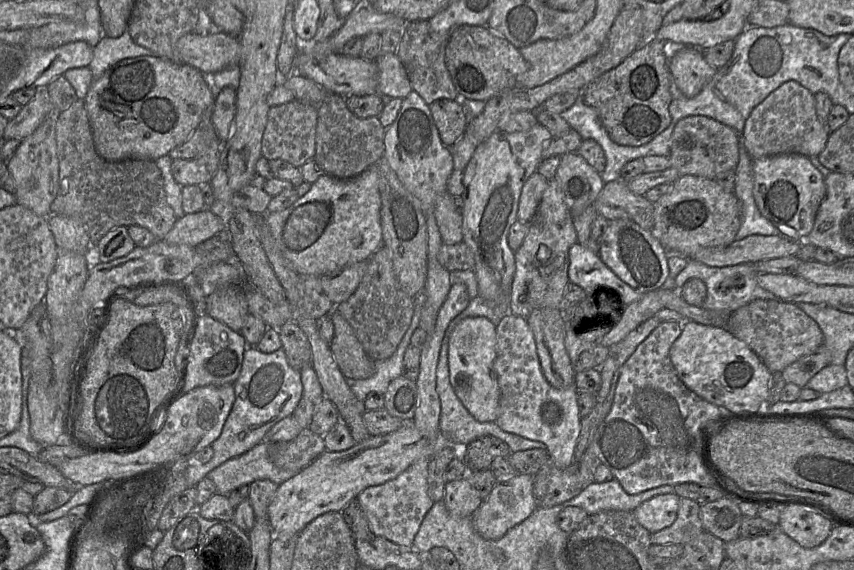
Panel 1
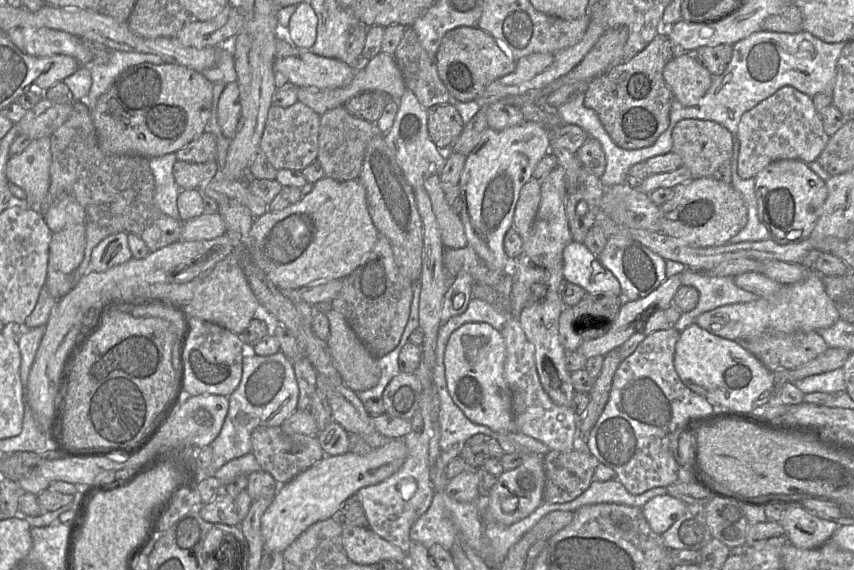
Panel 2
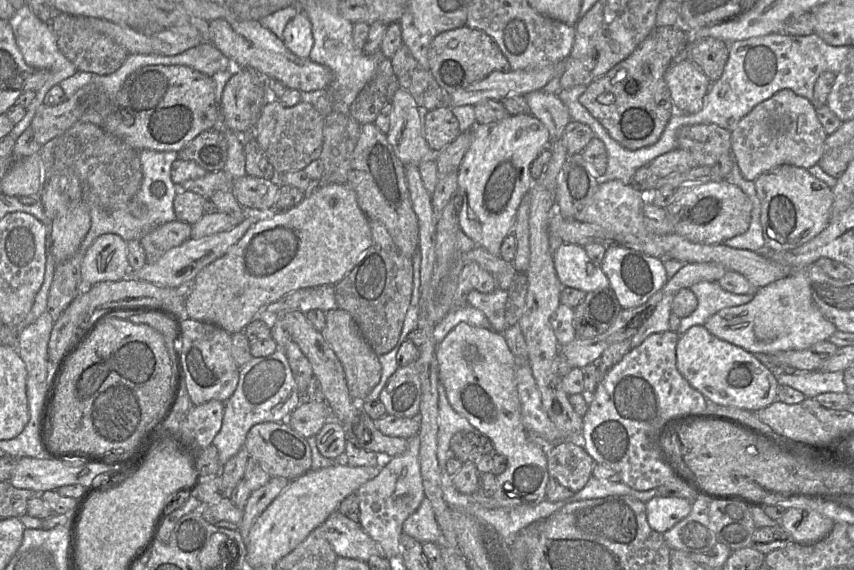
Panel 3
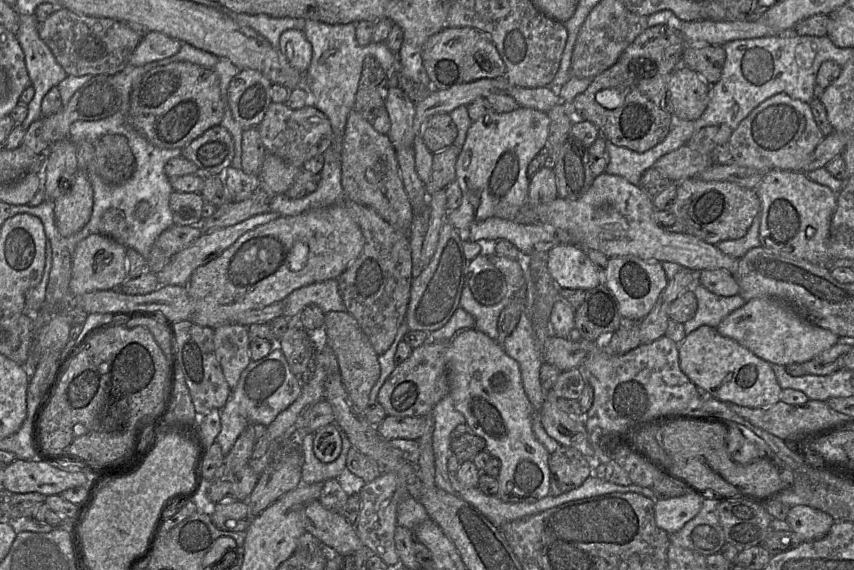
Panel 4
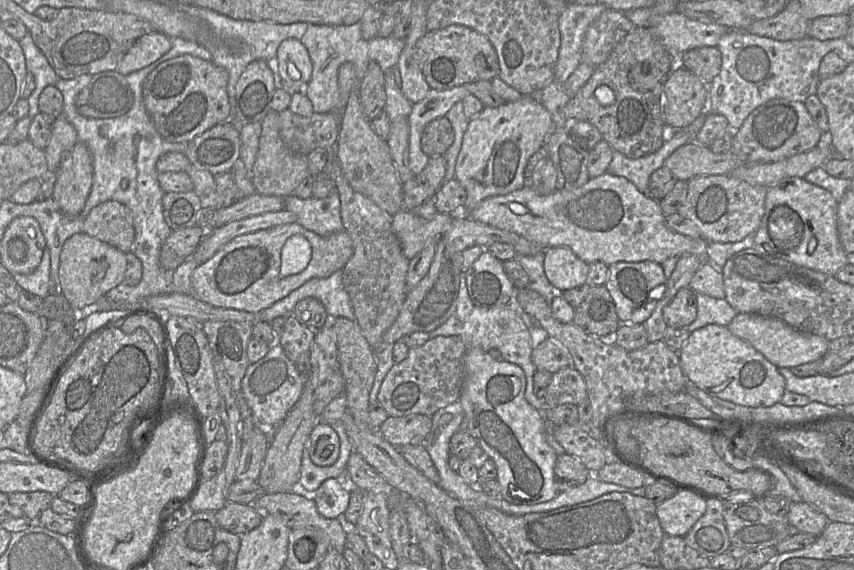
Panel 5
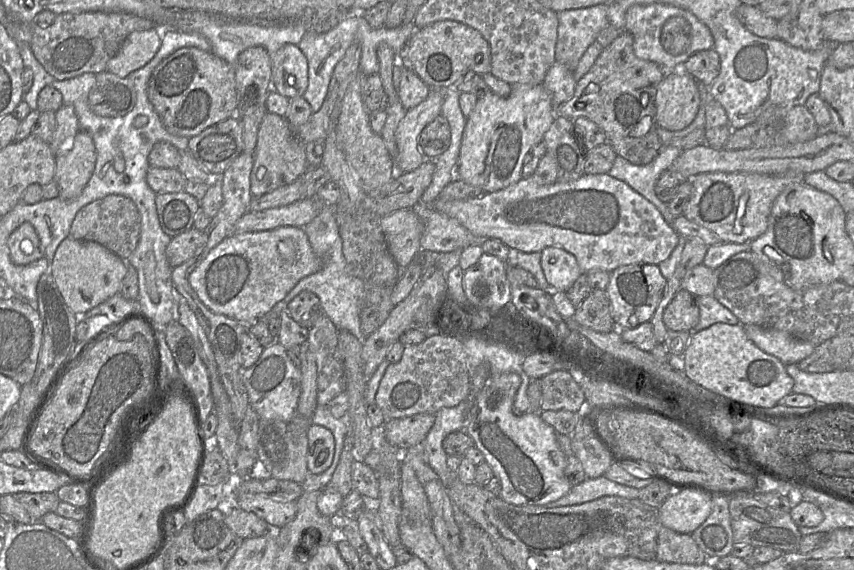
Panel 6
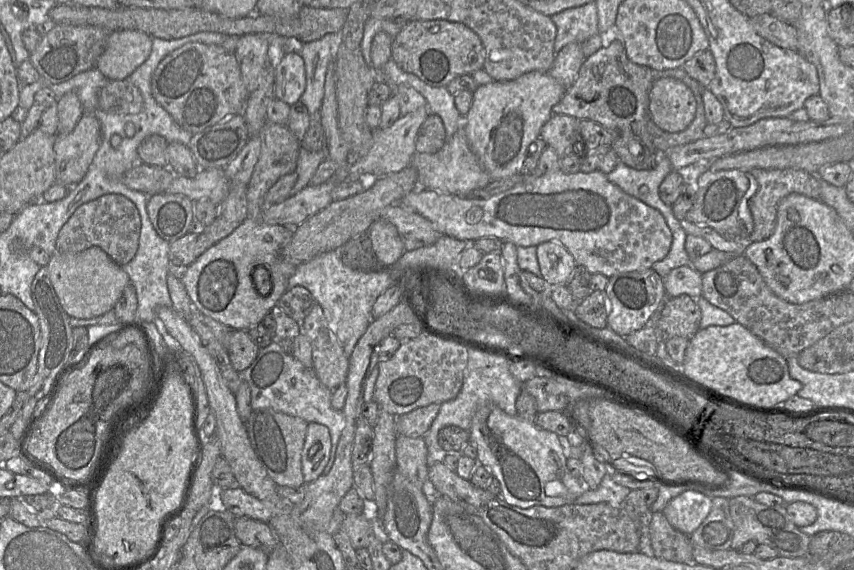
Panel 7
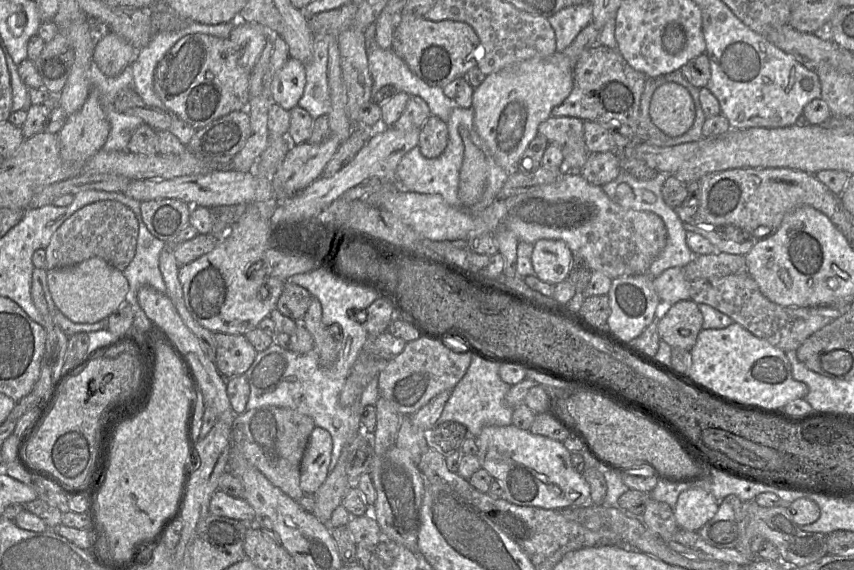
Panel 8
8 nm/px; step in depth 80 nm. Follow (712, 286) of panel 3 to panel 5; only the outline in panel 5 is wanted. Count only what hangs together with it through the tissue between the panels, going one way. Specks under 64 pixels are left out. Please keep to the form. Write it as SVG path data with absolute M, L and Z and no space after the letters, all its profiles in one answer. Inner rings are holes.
M695 293L697 301L696 319L687 326L689 333L708 324L728 326L737 311L726 299L717 299L702 293Z

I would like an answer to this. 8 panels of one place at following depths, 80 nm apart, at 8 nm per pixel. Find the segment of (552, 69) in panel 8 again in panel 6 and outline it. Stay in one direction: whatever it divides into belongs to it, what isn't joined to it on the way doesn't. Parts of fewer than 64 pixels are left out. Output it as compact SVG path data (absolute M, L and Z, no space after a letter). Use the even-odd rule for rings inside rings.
M543 84L511 86L508 96L499 96L491 90L477 96L477 103L466 118L461 138L456 175L485 193L507 188L522 178L525 156L533 146L543 141L545 132L556 117L550 95Z

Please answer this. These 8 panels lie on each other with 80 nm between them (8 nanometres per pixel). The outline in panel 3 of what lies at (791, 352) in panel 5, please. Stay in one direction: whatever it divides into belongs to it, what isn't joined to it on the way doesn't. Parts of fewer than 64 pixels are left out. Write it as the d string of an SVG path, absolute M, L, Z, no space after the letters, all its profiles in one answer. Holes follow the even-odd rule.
M804 268L789 270L784 278L757 289L753 299L746 304L721 309L703 326L719 339L753 354L806 349L828 340L837 330L815 305Z

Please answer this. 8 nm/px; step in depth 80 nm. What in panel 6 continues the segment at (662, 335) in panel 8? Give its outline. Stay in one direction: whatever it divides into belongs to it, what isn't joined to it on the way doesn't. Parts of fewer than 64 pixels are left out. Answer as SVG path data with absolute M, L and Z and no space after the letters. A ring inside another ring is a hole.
M679 289L663 312L663 323L667 330L689 331L697 325L699 317L696 296Z

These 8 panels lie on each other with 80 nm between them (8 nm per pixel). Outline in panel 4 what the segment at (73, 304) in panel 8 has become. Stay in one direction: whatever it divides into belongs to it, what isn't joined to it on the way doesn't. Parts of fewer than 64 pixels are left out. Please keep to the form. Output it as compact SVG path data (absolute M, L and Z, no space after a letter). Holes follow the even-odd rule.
M91 234L81 240L72 256L72 274L69 288L73 296L119 289L128 279L127 247L102 234Z

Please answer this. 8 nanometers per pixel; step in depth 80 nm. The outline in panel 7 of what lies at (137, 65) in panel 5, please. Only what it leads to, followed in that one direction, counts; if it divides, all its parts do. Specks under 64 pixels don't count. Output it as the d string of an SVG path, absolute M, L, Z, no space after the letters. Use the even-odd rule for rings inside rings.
M120 29L110 33L96 68L108 80L127 79L149 57L152 37L137 30Z

